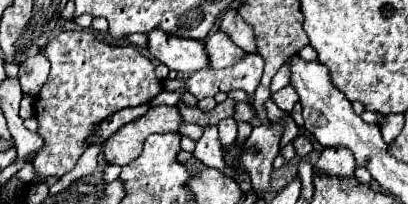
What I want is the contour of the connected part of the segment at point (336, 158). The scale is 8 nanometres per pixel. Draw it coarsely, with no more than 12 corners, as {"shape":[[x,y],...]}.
{"shape":[[326,148],[314,164],[322,176],[354,176],[354,156]]}

